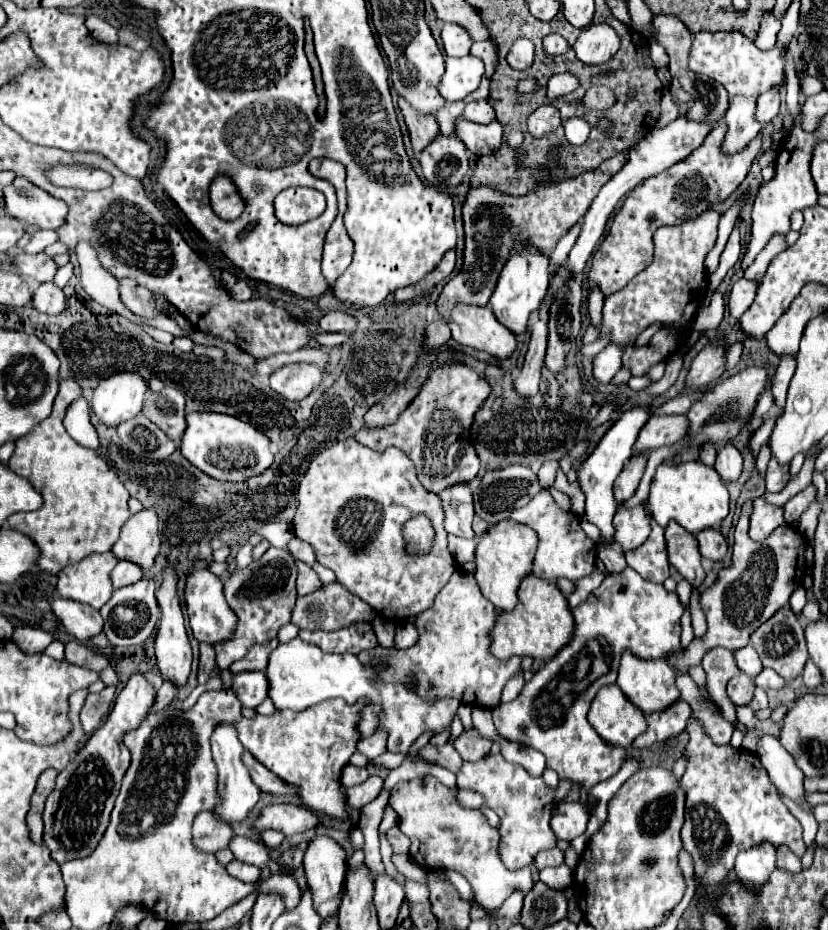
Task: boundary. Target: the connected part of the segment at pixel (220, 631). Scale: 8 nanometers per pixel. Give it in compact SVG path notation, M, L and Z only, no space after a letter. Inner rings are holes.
M196 562L188 582L186 582L186 608L190 616L190 628L198 642L210 642L218 644L232 638L232 632L236 630L236 614L232 608L228 608L228 602L224 600L224 586L218 576L208 572L206 562Z

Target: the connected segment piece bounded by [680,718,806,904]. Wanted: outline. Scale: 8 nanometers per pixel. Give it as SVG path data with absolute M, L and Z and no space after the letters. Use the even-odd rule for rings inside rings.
M694 718L686 726L690 740L684 748L686 772L680 786L686 794L686 816L682 826L682 844L694 858L698 878L698 902L708 904L716 888L726 884L734 860L740 852L770 842L774 846L788 846L798 858L804 856L806 844L802 840L802 826L780 800L776 788L768 780L758 756L734 748L732 744L718 746L702 730Z

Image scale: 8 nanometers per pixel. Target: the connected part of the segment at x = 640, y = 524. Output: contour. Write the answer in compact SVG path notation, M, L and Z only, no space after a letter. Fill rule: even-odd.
M624 504L618 506L618 512L614 516L614 538L624 552L640 546L648 538L648 532L652 530L650 520L652 514L646 510L644 504L638 504L634 508L628 508Z

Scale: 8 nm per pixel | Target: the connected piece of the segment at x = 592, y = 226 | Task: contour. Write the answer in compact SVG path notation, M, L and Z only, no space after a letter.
M678 116L672 124L664 126L664 128L652 128L632 150L630 150L630 156L628 156L628 162L626 166L612 178L608 180L600 194L596 196L596 200L590 204L588 212L584 214L584 220L582 220L582 232L580 232L580 238L576 240L576 246L570 250L568 254L568 270L576 276L584 270L596 242L600 240L600 236L604 234L604 228L606 228L606 222L610 218L610 214L616 210L618 202L636 186L640 184L644 178L650 178L654 174L660 174L662 170L670 168L672 164L676 164L678 160L684 160L694 148L698 148L702 144L702 140L706 138L706 134L712 130L712 126L708 122L692 122L692 120L686 120L684 116Z

